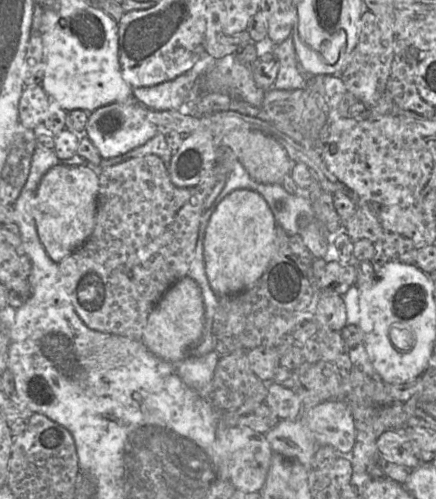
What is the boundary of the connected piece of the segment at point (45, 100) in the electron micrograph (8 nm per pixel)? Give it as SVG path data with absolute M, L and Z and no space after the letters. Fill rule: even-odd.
M39 85L26 86L19 100L19 123L29 129L42 125L49 109L49 96Z

